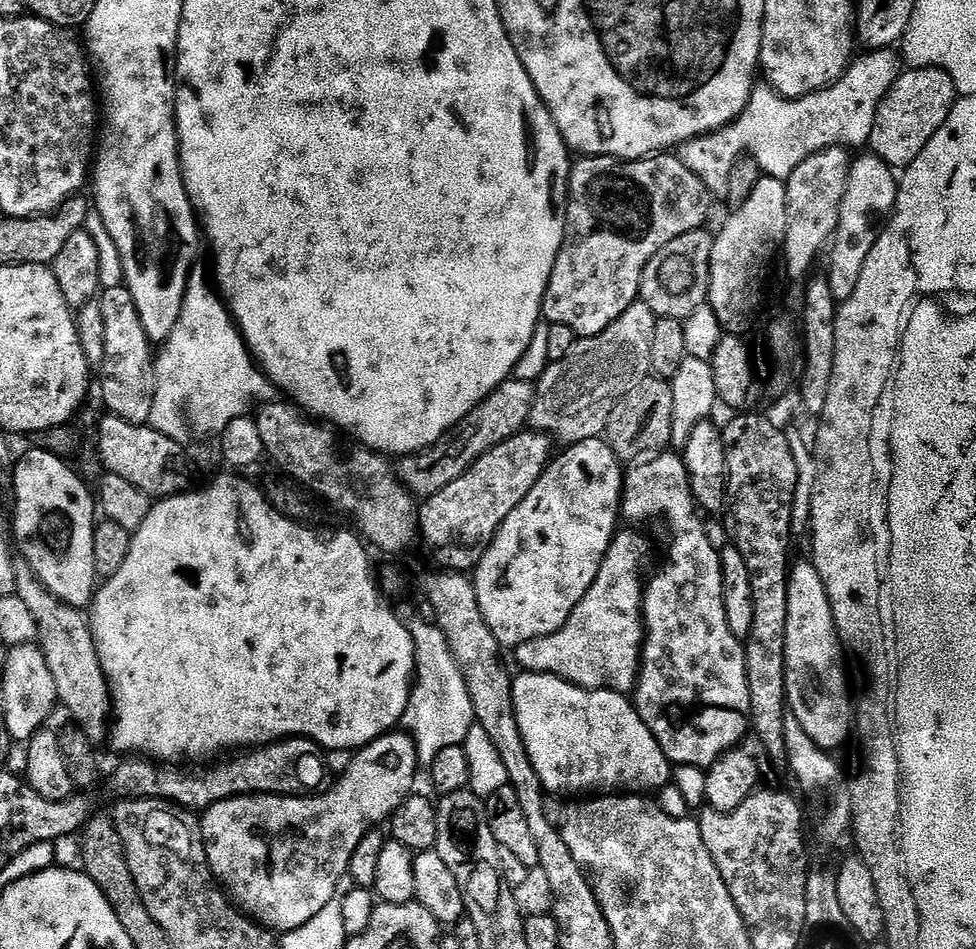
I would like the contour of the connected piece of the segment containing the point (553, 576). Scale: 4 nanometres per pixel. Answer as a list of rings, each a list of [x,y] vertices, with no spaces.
[[[604,438],[578,440],[565,448],[568,449],[560,457],[557,455],[549,463],[548,467],[544,469],[544,472],[538,478],[538,482],[530,490],[530,494],[526,494],[526,498],[522,498],[522,502],[518,502],[518,506],[514,506],[514,510],[510,510],[510,514],[501,522],[500,529],[496,531],[496,535],[492,537],[490,543],[483,549],[483,551],[485,550],[484,557],[481,558],[480,565],[476,568],[474,583],[476,585],[476,593],[478,594],[478,606],[482,610],[486,622],[493,630],[504,628],[502,640],[505,645],[515,646],[522,642],[537,640],[546,634],[554,634],[561,628],[570,618],[574,606],[578,606],[578,602],[582,602],[586,590],[590,590],[594,578],[598,578],[598,570],[602,566],[604,556],[608,553],[608,548],[612,545],[612,541],[618,532],[616,520],[618,521],[620,513],[620,490],[622,485],[624,485],[621,461],[616,459],[615,454],[612,453],[612,447],[608,444],[607,439]]]

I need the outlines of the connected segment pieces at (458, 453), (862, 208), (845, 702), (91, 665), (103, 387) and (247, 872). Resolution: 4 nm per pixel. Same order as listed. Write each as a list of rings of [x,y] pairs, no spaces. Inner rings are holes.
[[[509,378],[480,400],[464,418],[457,422],[438,442],[409,456],[399,457],[398,475],[409,491],[417,498],[427,498],[446,490],[482,454],[509,440],[529,423],[532,404],[536,400],[535,387],[527,379]]]
[[[865,154],[851,161],[849,180],[846,182],[846,194],[842,198],[840,207],[840,225],[834,233],[834,243],[828,256],[828,271],[826,277],[829,282],[830,294],[837,302],[843,302],[854,294],[854,286],[858,286],[858,274],[866,264],[866,254],[874,250],[876,237],[885,223],[886,217],[896,205],[897,177],[893,169],[886,165],[879,157]]]
[[[810,562],[793,563],[788,573],[788,617],[784,647],[786,704],[795,712],[802,730],[820,748],[840,748],[854,732],[854,696],[848,693],[844,673],[846,649],[836,633],[836,623],[822,578]]]
[[[31,574],[17,575],[16,586],[18,595],[30,606],[30,611],[37,620],[38,647],[53,675],[59,703],[62,708],[64,704],[65,710],[72,715],[71,723],[84,732],[89,743],[100,746],[110,736],[112,693],[108,690],[108,680],[100,665],[89,617],[83,611],[61,603]]]
[[[127,288],[103,289],[98,301],[105,326],[105,361],[98,373],[100,396],[107,411],[131,424],[149,423],[151,406],[156,393],[154,348],[138,318],[133,298]]]
[[[400,732],[385,734],[378,737],[372,744],[367,744],[364,748],[359,749],[353,755],[352,761],[349,762],[349,768],[336,780],[337,784],[332,789],[329,787],[319,794],[305,794],[302,796],[235,796],[232,800],[223,800],[214,806],[203,809],[200,829],[204,835],[204,845],[208,855],[208,864],[212,867],[212,875],[223,885],[227,895],[247,915],[263,924],[265,928],[273,933],[293,932],[298,930],[298,926],[306,926],[306,922],[310,922],[310,918],[314,918],[314,914],[318,914],[318,910],[322,910],[322,906],[326,906],[326,902],[337,899],[336,887],[339,886],[340,879],[343,878],[344,880],[349,875],[348,867],[350,866],[351,855],[354,854],[358,844],[362,842],[363,836],[377,826],[383,825],[383,820],[385,823],[391,818],[398,810],[398,806],[402,806],[402,802],[413,791],[412,783],[416,780],[416,768],[418,769],[416,745],[410,736]]]

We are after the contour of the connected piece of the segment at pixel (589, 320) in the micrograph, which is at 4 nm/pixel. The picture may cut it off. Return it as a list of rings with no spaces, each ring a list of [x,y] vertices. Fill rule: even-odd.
[[[653,154],[639,160],[617,160],[614,156],[584,156],[580,158],[580,161],[577,159],[572,165],[572,174],[568,177],[568,206],[564,225],[564,241],[560,247],[554,270],[550,274],[550,282],[544,291],[543,319],[550,324],[568,326],[580,338],[602,334],[602,330],[606,330],[606,326],[610,326],[610,322],[617,320],[631,304],[637,303],[642,274],[646,270],[650,258],[654,258],[654,254],[658,254],[658,250],[662,250],[662,246],[666,246],[666,242],[674,242],[674,238],[678,238],[682,234],[699,232],[707,225],[704,223],[707,222],[708,211],[712,208],[711,198],[713,199],[704,181],[691,172],[676,154]]]

